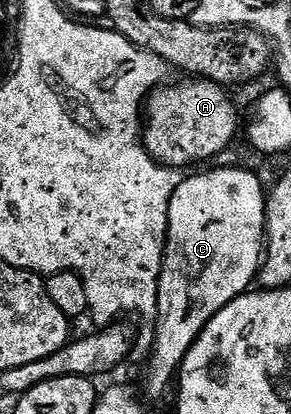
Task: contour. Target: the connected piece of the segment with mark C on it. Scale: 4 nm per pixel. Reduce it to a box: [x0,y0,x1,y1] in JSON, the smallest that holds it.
[149,168,267,396]

